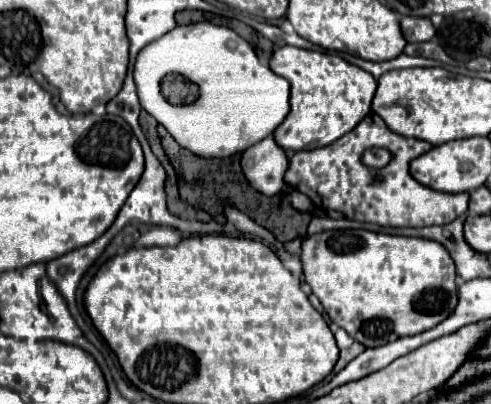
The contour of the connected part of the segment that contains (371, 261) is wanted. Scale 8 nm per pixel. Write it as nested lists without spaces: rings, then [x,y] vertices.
[[[331,230],[303,240],[301,260],[305,282],[321,300],[329,318],[365,348],[383,346],[403,336],[415,336],[443,322],[457,306],[455,262],[447,248],[427,238],[391,236],[369,230]]]

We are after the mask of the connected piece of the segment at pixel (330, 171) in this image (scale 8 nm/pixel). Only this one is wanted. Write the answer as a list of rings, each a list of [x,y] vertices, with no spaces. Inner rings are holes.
[[[369,112],[357,128],[341,136],[335,144],[297,152],[289,162],[285,182],[297,188],[299,192],[303,192],[305,196],[309,196],[317,208],[339,210],[349,220],[373,222],[381,226],[413,226],[413,228],[433,226],[433,224],[443,226],[467,212],[469,194],[435,192],[415,182],[415,178],[409,172],[409,162],[431,148],[433,146],[427,144],[425,140],[405,138],[405,136],[397,136],[395,132],[389,132],[387,124],[383,124],[383,120],[375,112]],[[373,146],[387,148],[389,152],[393,152],[393,160],[389,162],[389,166],[385,166],[379,172],[373,172],[371,168],[361,164],[361,156],[363,156],[361,148],[373,148]],[[377,176],[379,182],[373,184],[373,178]]]

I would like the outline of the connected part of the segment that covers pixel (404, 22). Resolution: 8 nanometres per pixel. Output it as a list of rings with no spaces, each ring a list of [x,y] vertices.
[[[403,16],[401,18],[401,30],[407,42],[427,42],[435,36],[435,28],[429,18],[415,18],[415,16]]]

